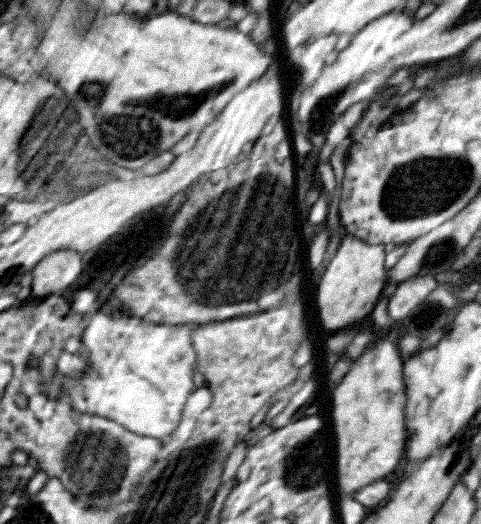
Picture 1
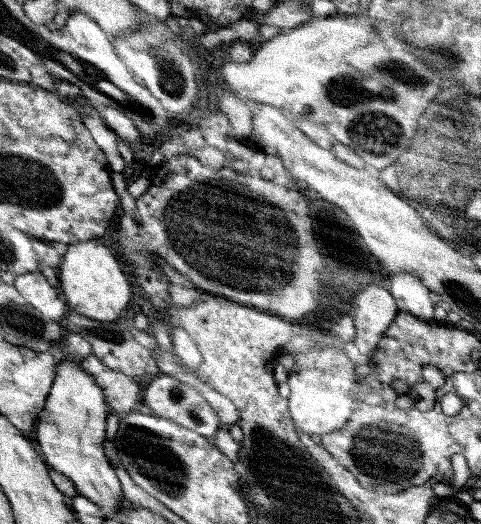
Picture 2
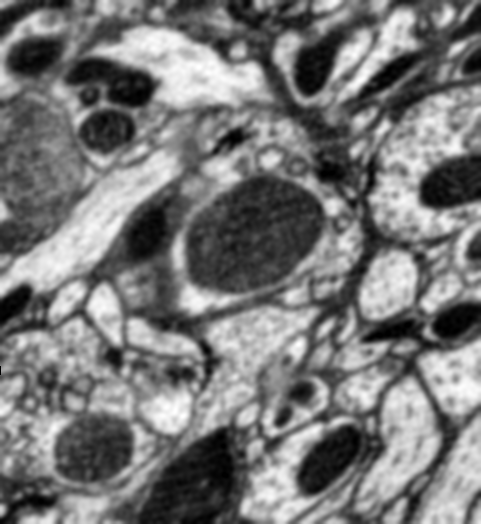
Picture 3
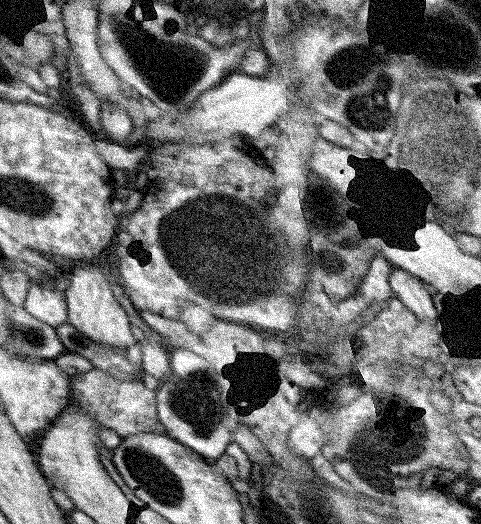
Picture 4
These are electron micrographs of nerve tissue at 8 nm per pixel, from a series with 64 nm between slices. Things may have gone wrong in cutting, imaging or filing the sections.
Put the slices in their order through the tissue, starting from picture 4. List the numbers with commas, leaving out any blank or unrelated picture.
4, 3, 2, 1

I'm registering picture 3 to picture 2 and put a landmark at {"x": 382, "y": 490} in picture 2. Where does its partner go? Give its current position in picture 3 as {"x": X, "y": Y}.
{"x": 98, "y": 490}

